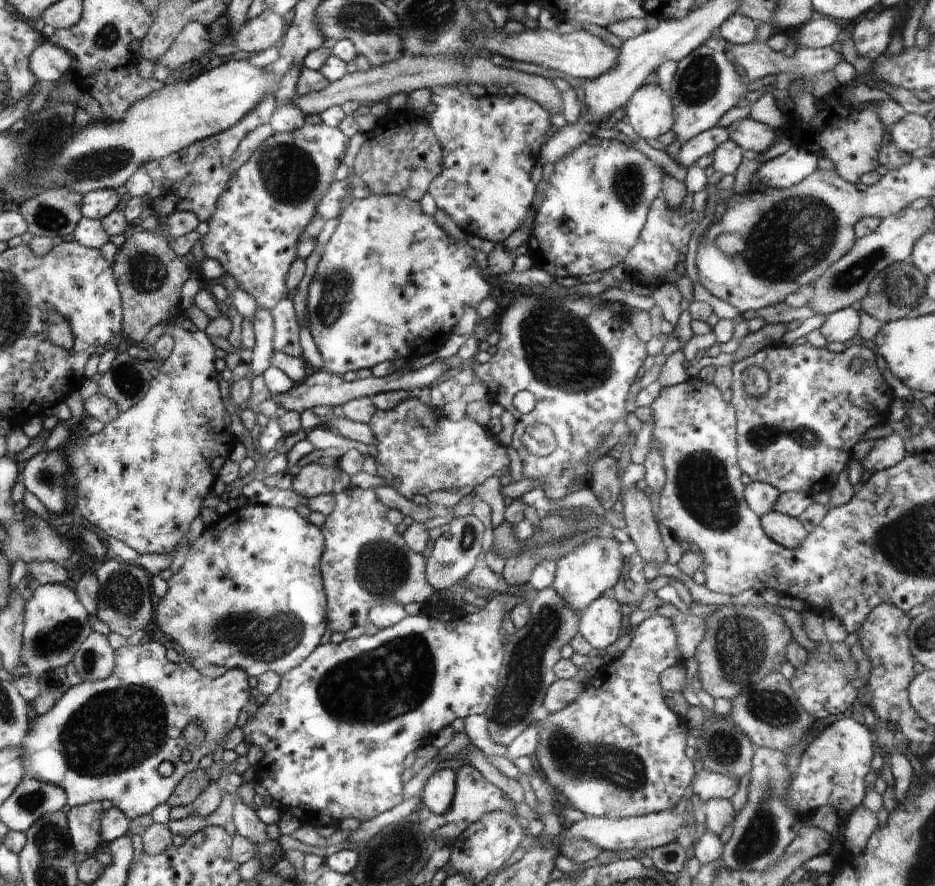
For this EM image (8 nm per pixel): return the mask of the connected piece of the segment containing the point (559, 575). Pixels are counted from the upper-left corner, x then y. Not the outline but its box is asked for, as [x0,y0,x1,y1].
[553,537,624,613]

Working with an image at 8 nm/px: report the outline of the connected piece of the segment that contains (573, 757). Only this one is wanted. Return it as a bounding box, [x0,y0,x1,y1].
[536,614,697,819]

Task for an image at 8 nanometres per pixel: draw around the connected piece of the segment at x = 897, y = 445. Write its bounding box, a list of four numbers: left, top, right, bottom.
[858,433,906,472]

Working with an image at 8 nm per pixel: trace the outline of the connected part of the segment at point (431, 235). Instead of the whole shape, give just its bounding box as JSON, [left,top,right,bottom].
[306,195,494,376]

